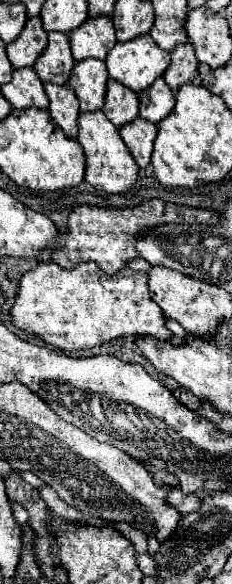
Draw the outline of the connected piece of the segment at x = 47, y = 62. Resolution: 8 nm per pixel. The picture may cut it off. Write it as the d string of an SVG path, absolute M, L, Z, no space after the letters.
M48 33L48 45L44 53L34 63L34 71L42 81L50 81L56 85L62 85L68 81L74 67L74 57L70 51L68 35L62 33Z

